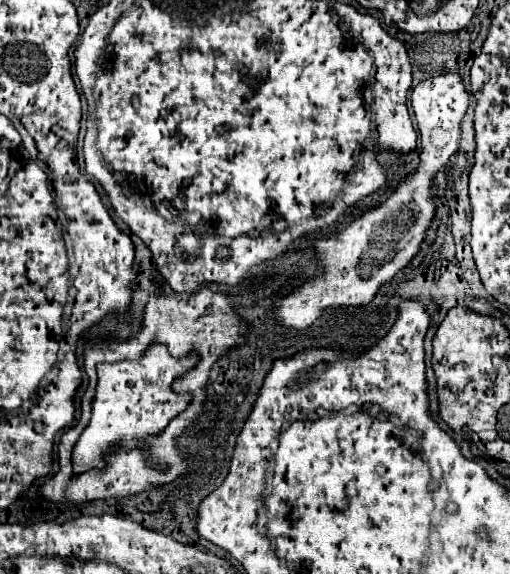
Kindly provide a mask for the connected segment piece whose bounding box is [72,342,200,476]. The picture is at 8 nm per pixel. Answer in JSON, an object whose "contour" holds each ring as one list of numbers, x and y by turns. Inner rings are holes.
{"contour":[[160,342,152,346,138,360,102,362,96,366,98,384,92,402,92,416,72,450,72,474,80,476,90,470,104,470,106,456,112,450,150,450,148,438,158,436,192,402,190,394,176,394,172,382,182,378,200,360,198,352,188,352,184,358,174,358]]}

